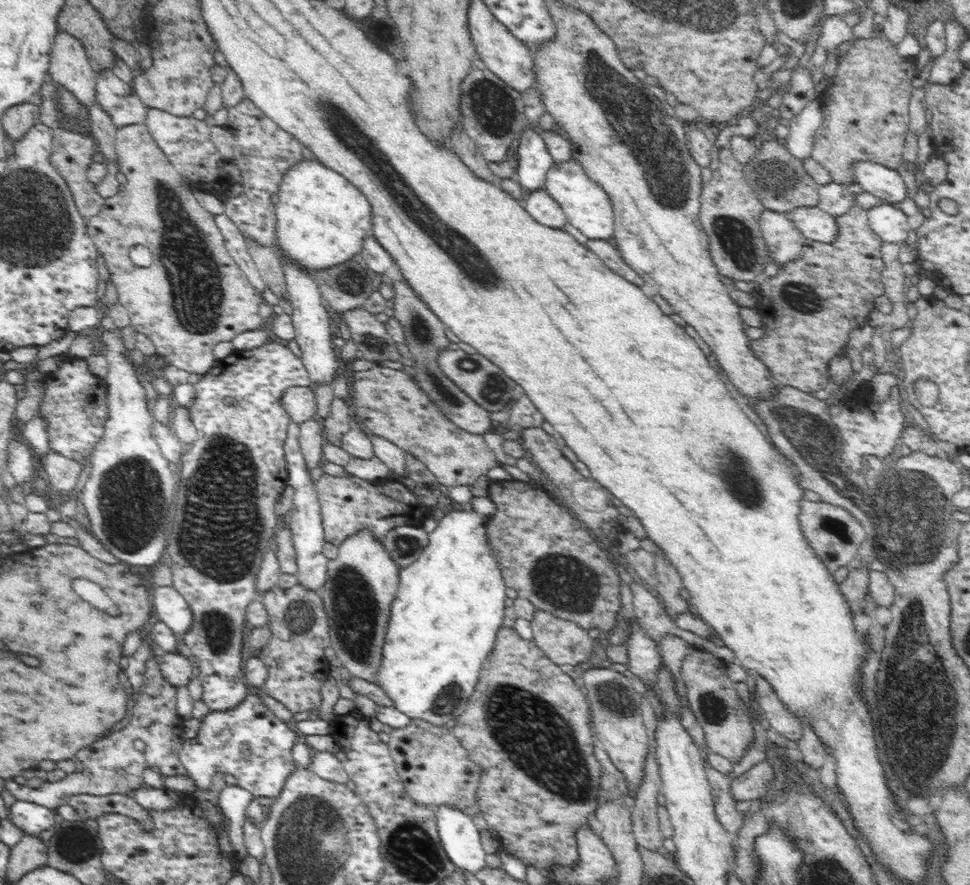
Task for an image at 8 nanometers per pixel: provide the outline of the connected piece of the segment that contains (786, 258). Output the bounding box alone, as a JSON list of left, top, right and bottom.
[759,211,805,266]

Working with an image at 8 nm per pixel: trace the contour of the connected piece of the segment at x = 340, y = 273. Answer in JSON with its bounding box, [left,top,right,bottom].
[312,258,375,313]

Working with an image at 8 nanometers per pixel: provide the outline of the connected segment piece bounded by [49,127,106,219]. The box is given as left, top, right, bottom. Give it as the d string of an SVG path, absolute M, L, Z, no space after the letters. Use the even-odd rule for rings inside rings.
M59 127L52 129L50 164L59 172L59 175L66 181L66 184L68 184L76 208L80 216L85 219L98 216L102 212L106 201L96 191L96 185L86 177L88 166L93 162L92 156L97 151L96 139L90 135L84 136L82 133L70 132Z

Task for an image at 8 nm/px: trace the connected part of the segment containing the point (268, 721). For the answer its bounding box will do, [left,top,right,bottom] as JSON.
[179,694,298,798]

